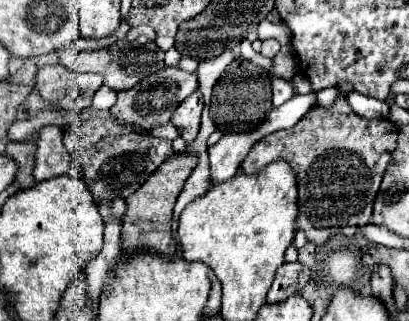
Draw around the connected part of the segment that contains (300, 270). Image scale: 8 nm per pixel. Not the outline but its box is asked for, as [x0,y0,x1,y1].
[266,262,312,304]

